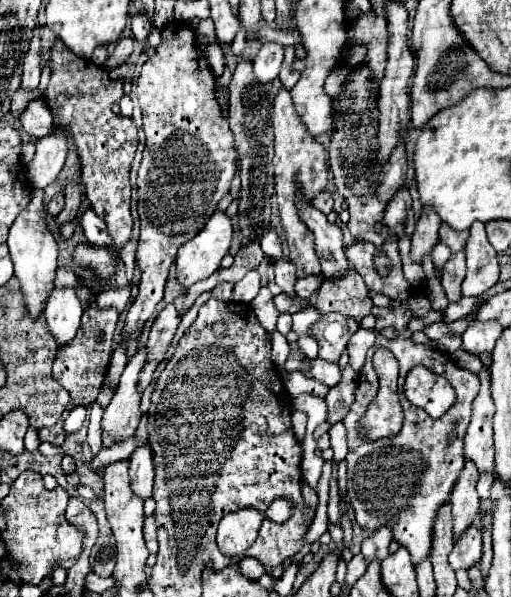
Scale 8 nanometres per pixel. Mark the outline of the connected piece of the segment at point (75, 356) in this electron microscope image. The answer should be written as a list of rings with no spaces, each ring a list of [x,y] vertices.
[[[91,294],[89,298],[89,308],[83,314],[81,326],[73,338],[73,342],[61,346],[57,350],[57,358],[53,362],[53,378],[57,382],[61,382],[61,386],[65,386],[69,390],[70,403],[63,412],[57,424],[49,426],[49,428],[41,428],[39,430],[39,438],[43,442],[51,442],[53,446],[61,446],[65,440],[65,430],[63,424],[67,414],[75,408],[75,406],[88,407],[95,402],[103,380],[105,380],[105,372],[107,372],[107,364],[111,360],[111,352],[113,352],[113,334],[115,334],[115,324],[117,324],[119,312],[115,308],[99,308],[97,306],[97,294]]]

